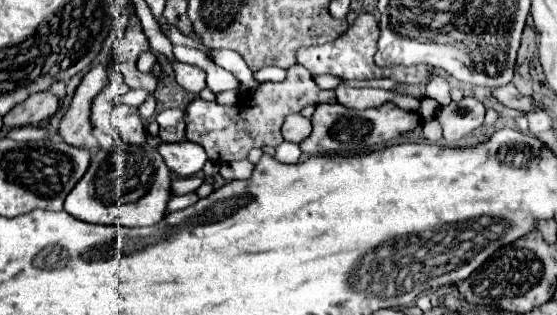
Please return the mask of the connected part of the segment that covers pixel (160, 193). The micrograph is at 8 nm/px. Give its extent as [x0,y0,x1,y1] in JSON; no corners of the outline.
[65,144,171,226]

